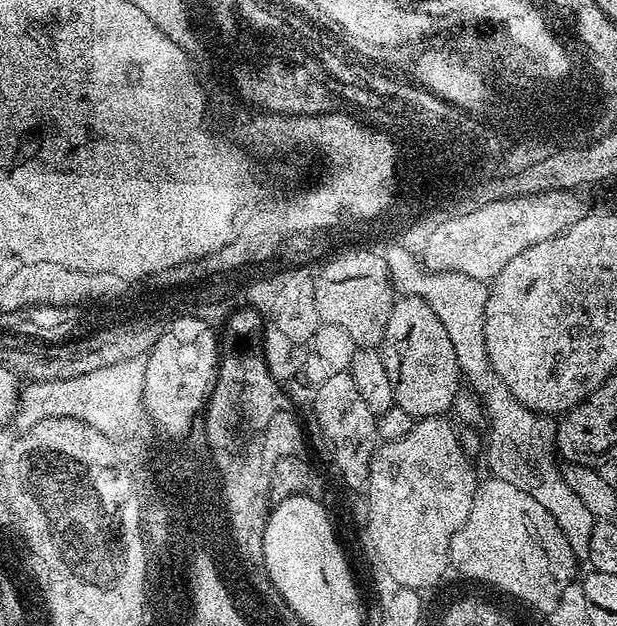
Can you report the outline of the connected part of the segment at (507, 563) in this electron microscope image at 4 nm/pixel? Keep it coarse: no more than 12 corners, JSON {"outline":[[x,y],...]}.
{"outline":[[489,476],[449,561],[556,607],[578,555],[551,512]]}

